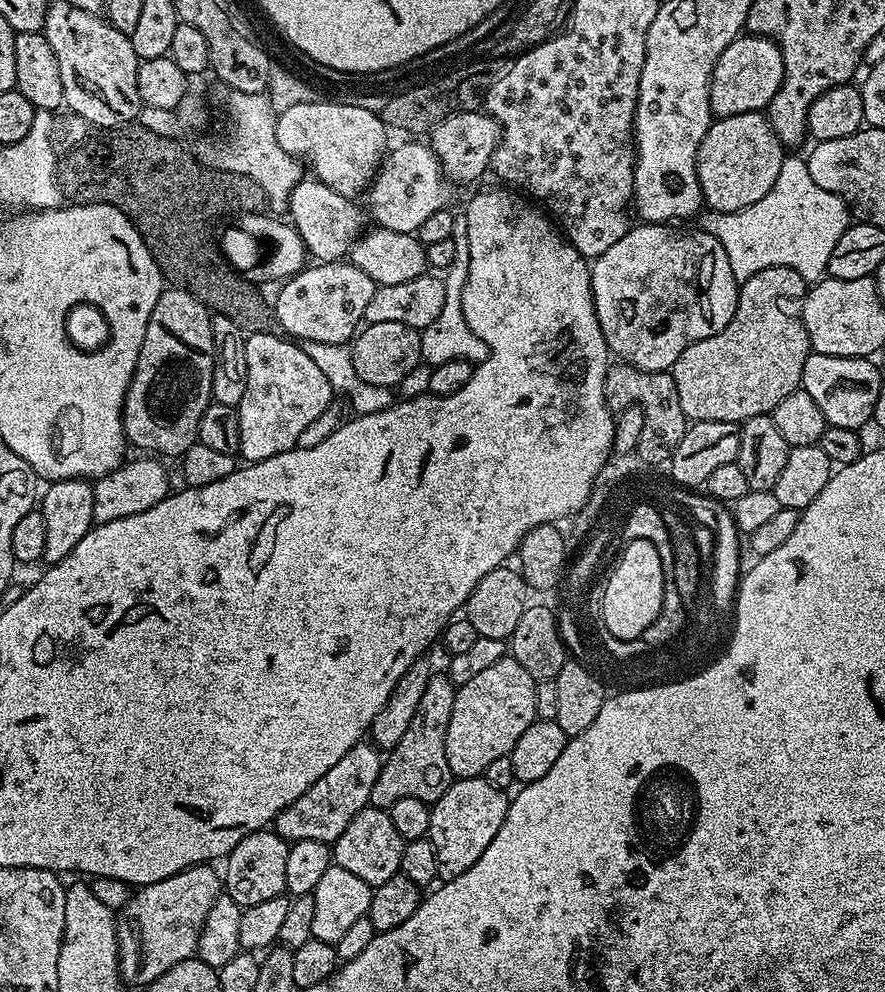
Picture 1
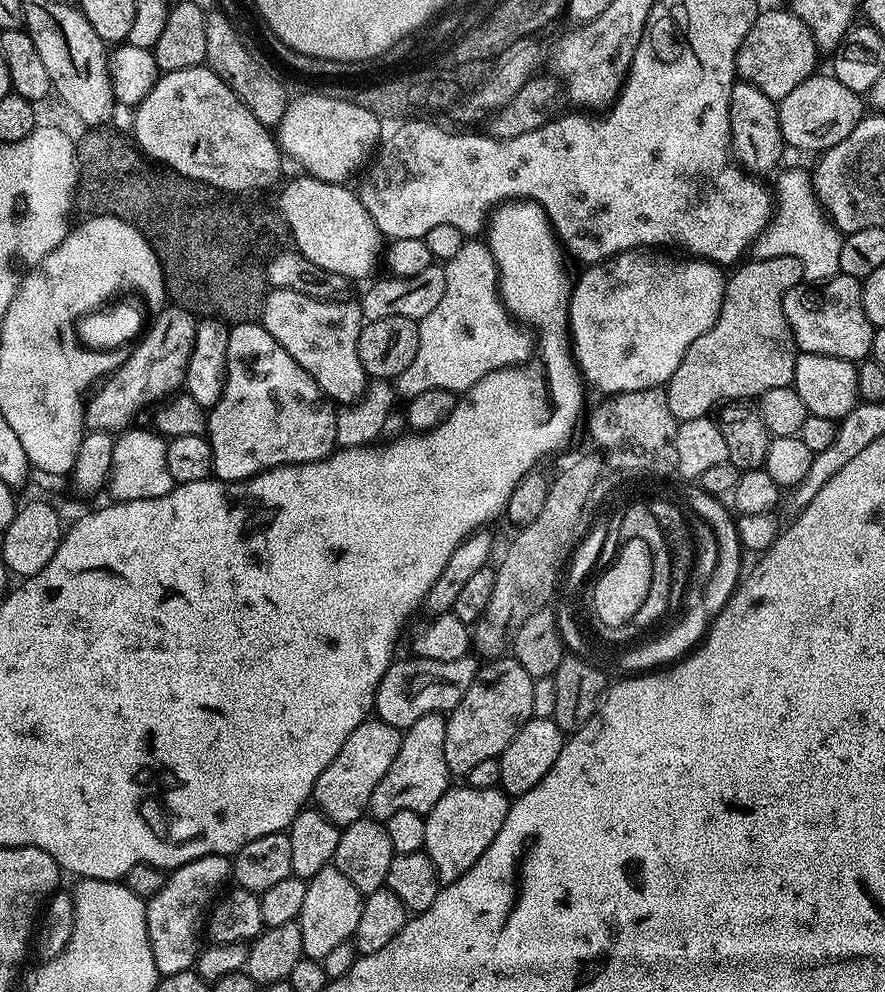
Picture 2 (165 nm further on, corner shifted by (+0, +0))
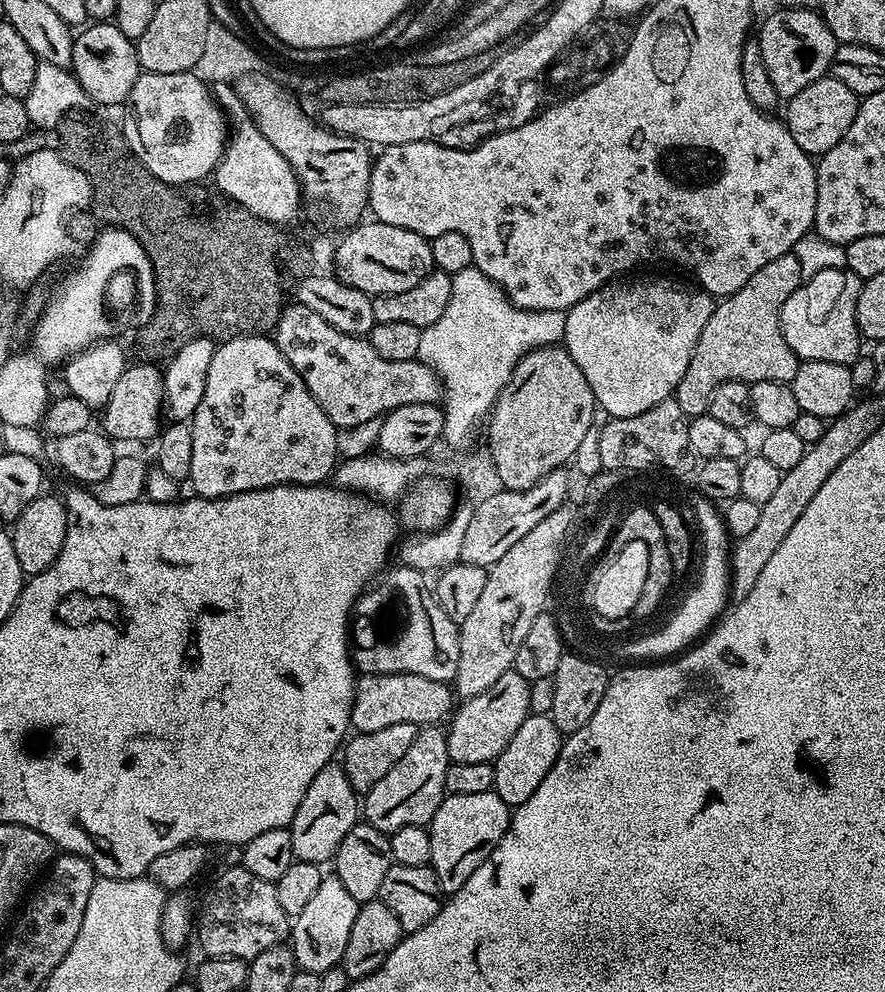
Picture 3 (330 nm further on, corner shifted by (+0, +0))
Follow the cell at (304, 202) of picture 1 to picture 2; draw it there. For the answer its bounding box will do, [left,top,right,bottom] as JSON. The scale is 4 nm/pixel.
[132,66,282,194]

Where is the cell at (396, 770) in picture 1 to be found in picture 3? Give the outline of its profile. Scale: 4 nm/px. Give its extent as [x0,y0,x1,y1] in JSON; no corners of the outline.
[362,726,449,834]

